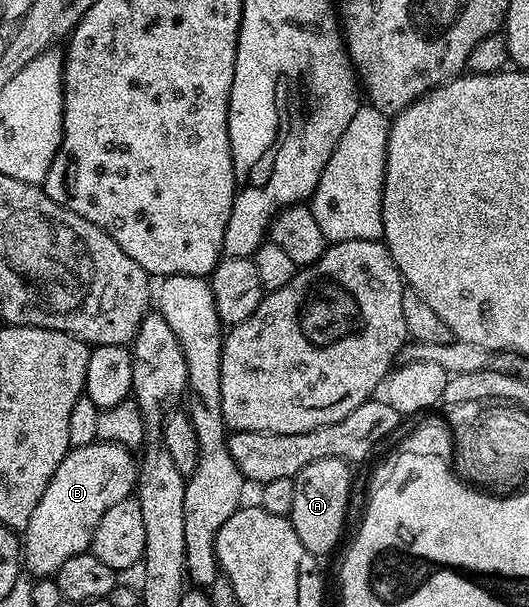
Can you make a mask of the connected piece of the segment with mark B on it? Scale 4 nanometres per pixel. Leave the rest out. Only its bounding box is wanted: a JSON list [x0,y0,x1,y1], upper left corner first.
[22,442,137,578]

